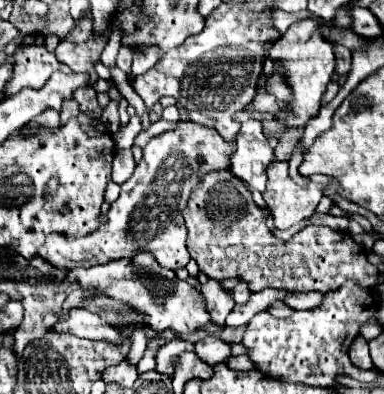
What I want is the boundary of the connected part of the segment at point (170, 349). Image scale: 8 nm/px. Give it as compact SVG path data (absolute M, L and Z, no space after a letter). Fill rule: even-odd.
M174 339L174 341L166 343L156 353L156 371L172 375L176 363L178 363L178 355L184 353L184 351L194 351L194 343L186 341L186 339Z

